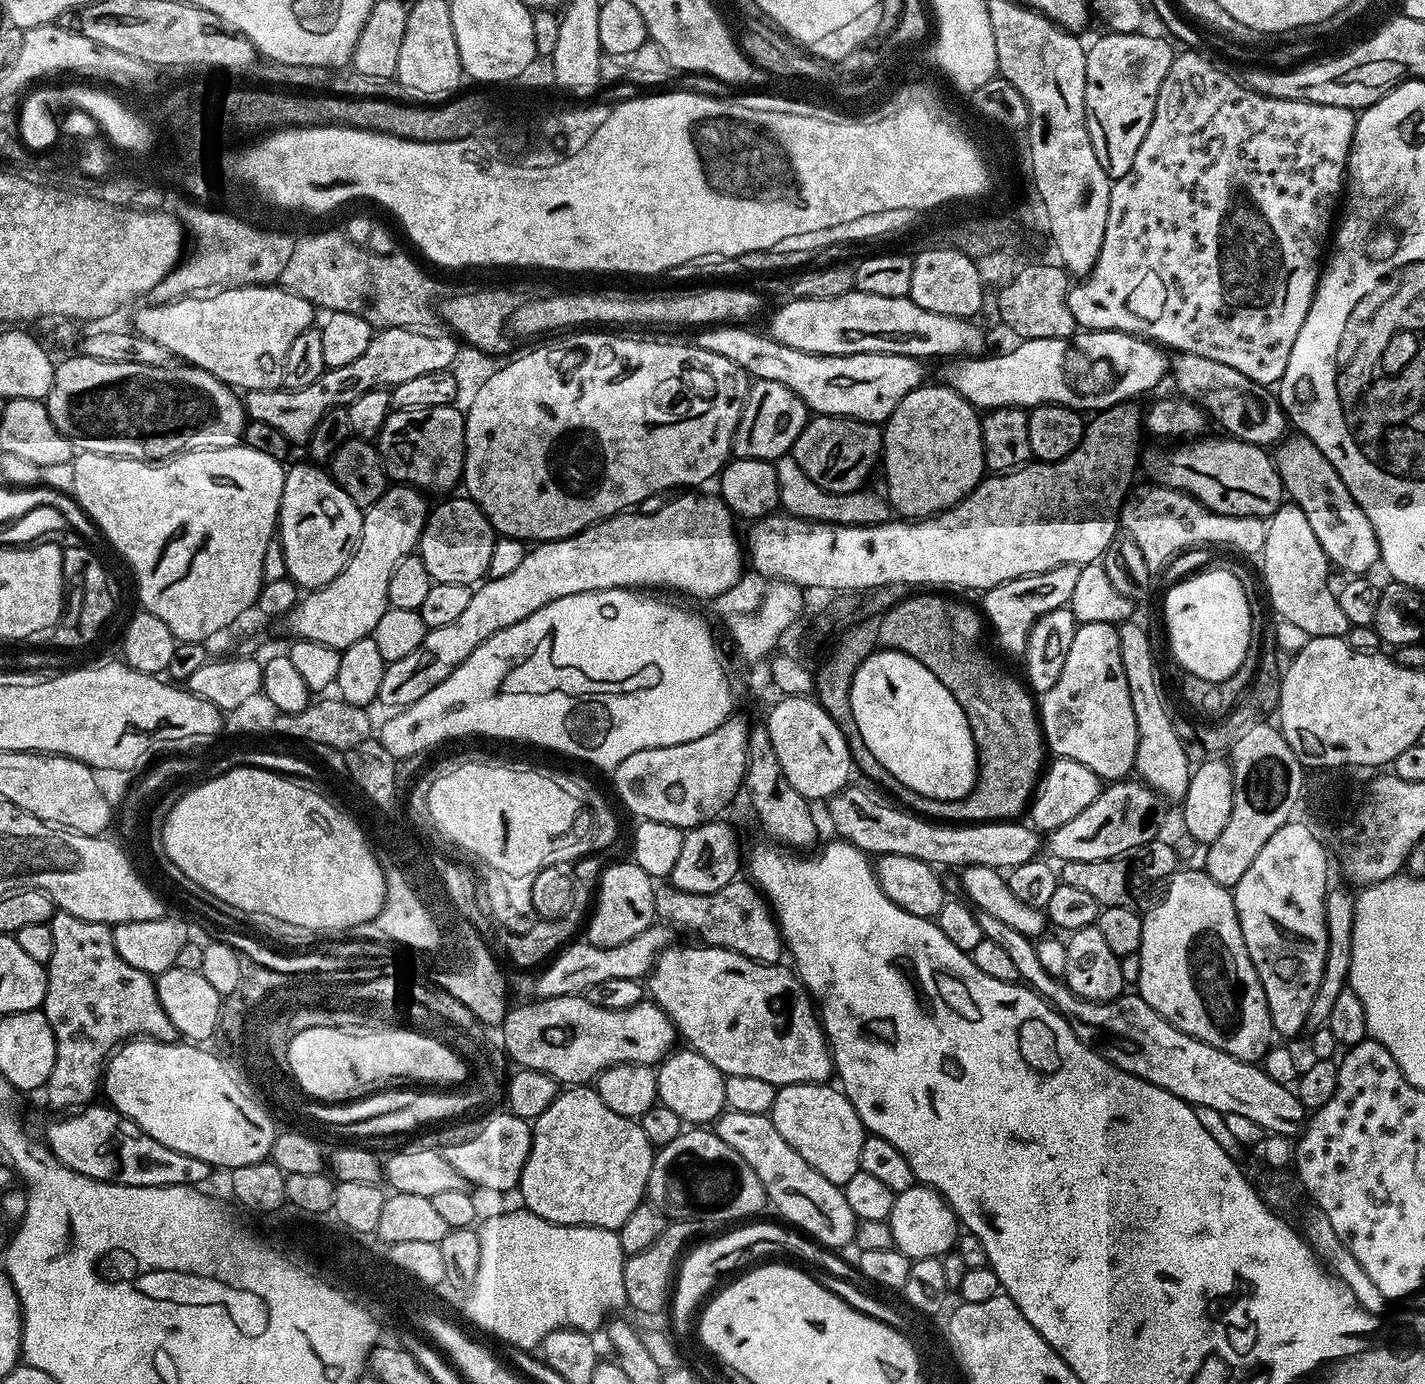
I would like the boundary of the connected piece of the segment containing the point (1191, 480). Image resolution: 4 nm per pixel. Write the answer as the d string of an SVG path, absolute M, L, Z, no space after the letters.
M1212 436L1209 440L1204 439L1180 442L1165 447L1168 448L1165 452L1145 447L1142 452L1142 472L1157 485L1189 492L1194 499L1218 514L1261 518L1275 514L1285 502L1286 493L1273 457L1263 447L1235 438L1223 440L1220 436Z

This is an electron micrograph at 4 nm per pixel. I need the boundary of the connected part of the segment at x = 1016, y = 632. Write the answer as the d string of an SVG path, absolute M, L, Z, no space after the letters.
M1063 564L1038 574L1019 576L1010 582L1002 582L998 586L987 589L983 593L984 608L982 607L982 616L990 632L996 635L1001 650L1016 652L1016 654L1023 653L1028 632L1036 620L1052 610L1071 605L1074 586L1079 573L1080 565Z

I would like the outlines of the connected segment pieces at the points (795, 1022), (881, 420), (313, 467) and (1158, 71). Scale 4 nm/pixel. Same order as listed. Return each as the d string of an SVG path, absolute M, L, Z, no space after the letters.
M669 946L656 958L646 977L646 992L672 1019L677 1033L693 1052L702 1054L725 1076L762 1078L777 1086L819 1084L834 1072L828 1037L820 1023L814 1001L799 976L783 963L759 964L728 948L675 948Z
M721 323L719 326L704 326L694 337L696 347L706 350L710 354L718 354L722 358L730 358L734 366L738 366L749 377L766 382L782 382L813 413L822 416L842 416L849 420L864 420L868 424L883 425L892 417L892 412L916 388L925 383L923 359L902 354L882 354L881 352L867 352L866 354L850 354L849 356L815 356L802 350L794 350L794 346L782 346L782 342L772 339L763 331L751 332L748 326L739 323Z
M312 462L296 464L284 473L282 498L280 499L280 518L278 521L278 539L285 558L287 577L304 590L315 590L326 586L348 564L356 543L360 541L360 531L364 521L361 505L356 504L346 490L337 486L335 480L323 467Z
M1108 32L1086 48L1086 126L1095 157L1113 181L1121 180L1134 166L1134 154L1150 130L1158 90L1174 55L1174 48L1162 37L1142 33Z

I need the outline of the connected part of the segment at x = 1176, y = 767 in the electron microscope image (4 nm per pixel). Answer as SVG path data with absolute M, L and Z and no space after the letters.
M1133 623L1133 628L1125 627L1122 632L1122 666L1126 674L1126 682L1130 702L1134 708L1136 719L1136 763L1134 772L1143 783L1149 784L1159 792L1165 801L1183 801L1188 789L1190 763L1188 752L1172 725L1172 716L1164 705L1164 692L1160 689L1160 680L1156 677L1156 664L1148 651L1148 632L1142 625Z

